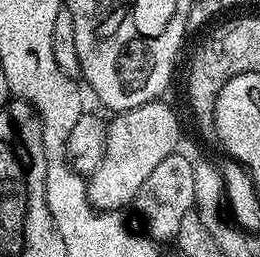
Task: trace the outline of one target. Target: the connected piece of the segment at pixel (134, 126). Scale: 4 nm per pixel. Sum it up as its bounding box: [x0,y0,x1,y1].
[87,100,181,212]

